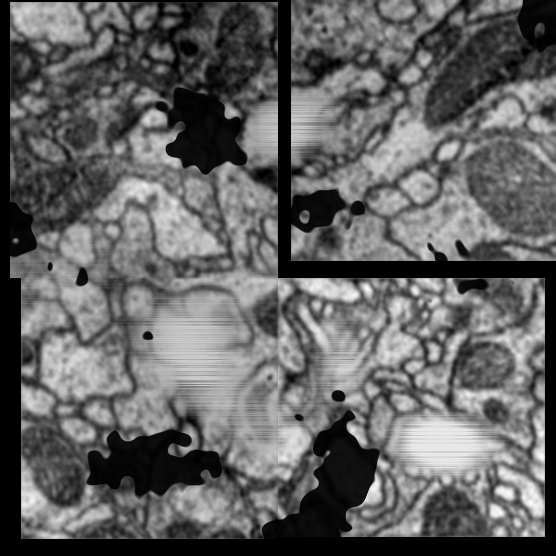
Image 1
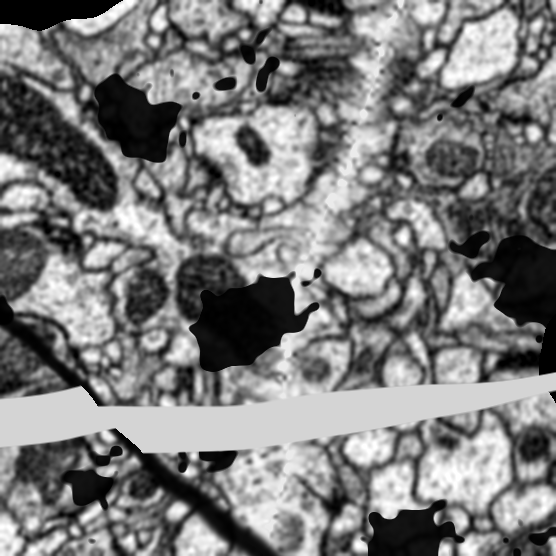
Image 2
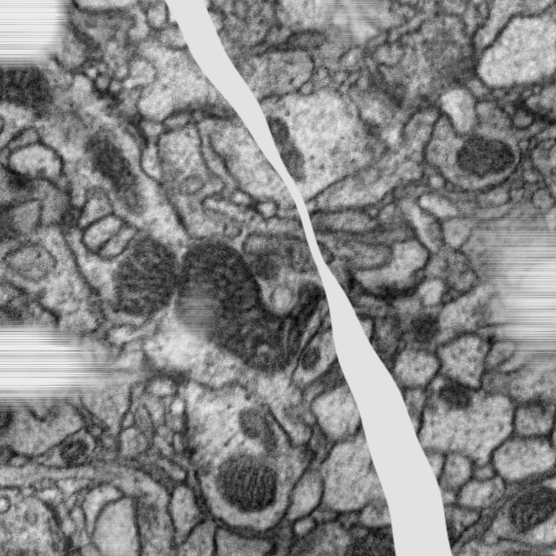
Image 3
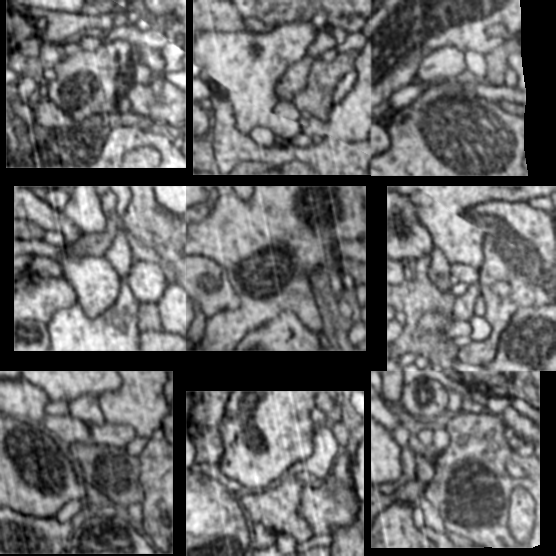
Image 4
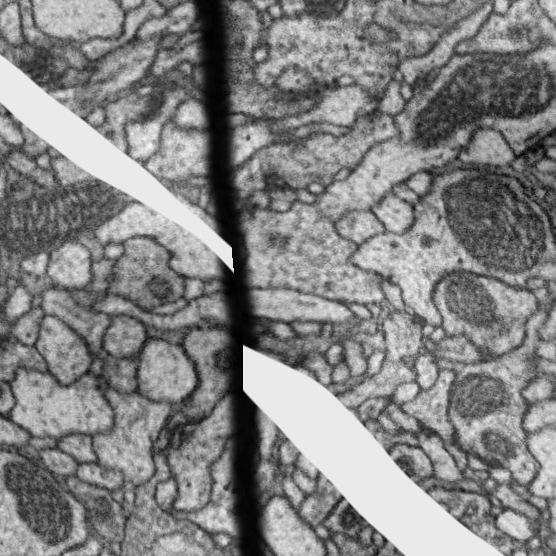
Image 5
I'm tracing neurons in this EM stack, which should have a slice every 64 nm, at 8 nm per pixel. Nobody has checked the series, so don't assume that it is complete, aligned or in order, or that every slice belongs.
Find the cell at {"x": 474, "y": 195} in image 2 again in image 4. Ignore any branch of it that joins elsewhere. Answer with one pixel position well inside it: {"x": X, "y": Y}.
{"x": 49, "y": 116}

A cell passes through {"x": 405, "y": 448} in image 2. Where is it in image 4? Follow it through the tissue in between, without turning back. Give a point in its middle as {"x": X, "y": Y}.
{"x": 149, "y": 318}

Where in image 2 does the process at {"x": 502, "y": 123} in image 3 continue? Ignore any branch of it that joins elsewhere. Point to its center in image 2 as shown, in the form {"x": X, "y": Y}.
{"x": 441, "y": 154}

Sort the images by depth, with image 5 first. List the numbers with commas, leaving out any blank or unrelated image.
5, 1, 4, 2, 3

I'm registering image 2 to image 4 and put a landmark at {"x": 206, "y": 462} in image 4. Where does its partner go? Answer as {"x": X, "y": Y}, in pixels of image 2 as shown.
{"x": 340, "y": 549}

